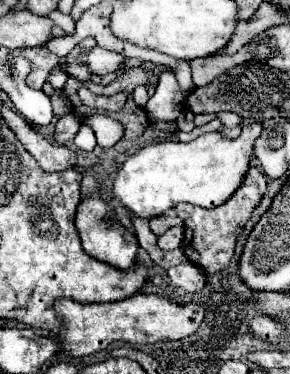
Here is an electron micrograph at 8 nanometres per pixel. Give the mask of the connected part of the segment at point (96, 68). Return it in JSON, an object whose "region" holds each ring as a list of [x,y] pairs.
{"region":[[[96,46],[90,52],[86,52],[82,58],[88,64],[88,68],[92,70],[92,74],[100,74],[100,76],[106,76],[110,72],[116,72],[120,68],[120,64],[124,62],[124,58],[120,54],[110,52],[110,50],[104,50],[100,46]]]}

